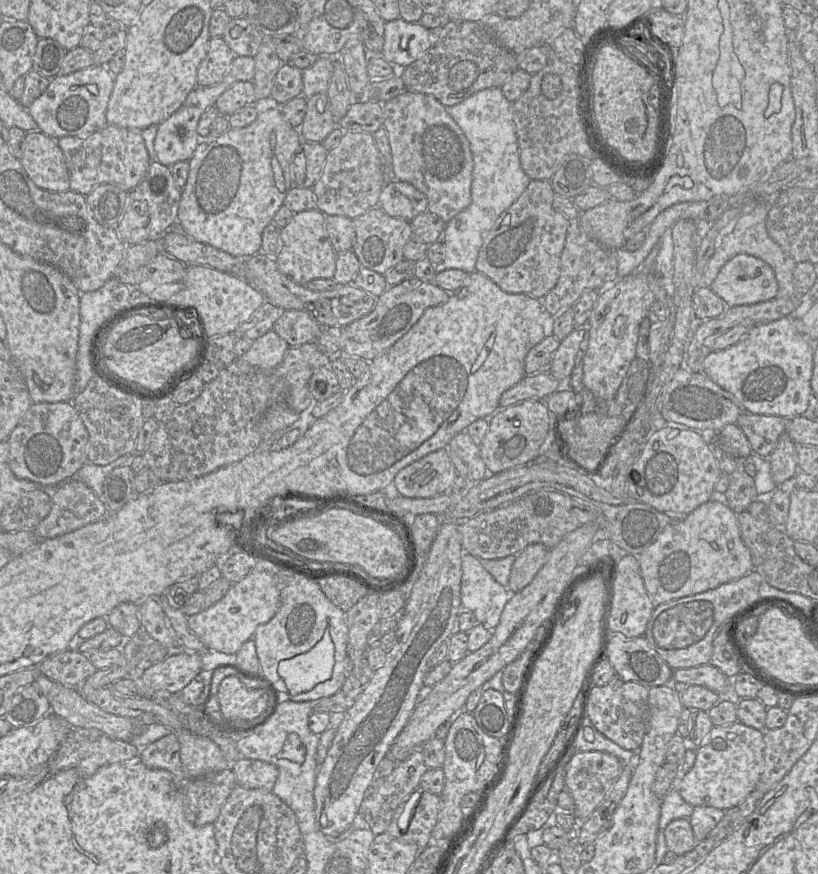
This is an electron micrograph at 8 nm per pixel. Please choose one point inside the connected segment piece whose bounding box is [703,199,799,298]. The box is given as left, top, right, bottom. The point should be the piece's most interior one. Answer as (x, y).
(749, 236)

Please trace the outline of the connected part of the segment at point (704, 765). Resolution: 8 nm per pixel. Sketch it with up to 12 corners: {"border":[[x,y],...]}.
{"border":[[713,726],[675,784],[724,811],[756,788],[764,731]]}

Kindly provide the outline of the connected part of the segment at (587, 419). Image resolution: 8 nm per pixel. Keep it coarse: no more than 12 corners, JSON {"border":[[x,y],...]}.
{"border":[[603,412],[558,421],[563,453],[589,471],[601,467],[629,420]]}

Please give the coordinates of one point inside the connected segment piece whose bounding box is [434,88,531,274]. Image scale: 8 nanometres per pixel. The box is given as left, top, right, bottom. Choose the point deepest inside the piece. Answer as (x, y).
(498, 180)

